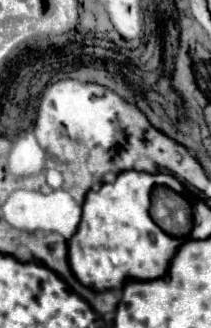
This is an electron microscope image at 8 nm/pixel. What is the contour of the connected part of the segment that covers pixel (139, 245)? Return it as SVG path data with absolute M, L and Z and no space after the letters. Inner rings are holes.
M127 170L117 176L115 182L103 184L99 190L89 190L85 196L83 204L83 218L69 240L69 264L79 282L91 290L113 290L113 288L123 288L129 280L155 280L161 278L167 268L171 258L175 256L177 248L183 244L183 240L165 234L149 216L149 192L153 186L169 186L175 192L185 192L185 186L171 174L149 174L149 172L137 172L137 170ZM155 234L155 240L149 236Z

